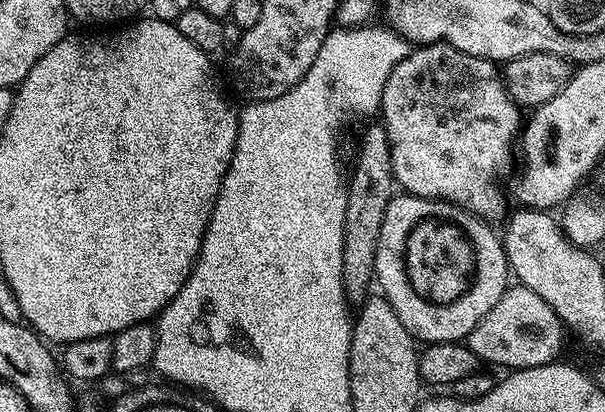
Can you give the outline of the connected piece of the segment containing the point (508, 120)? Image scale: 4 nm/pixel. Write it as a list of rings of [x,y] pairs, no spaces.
[[[430,42],[417,45],[402,60],[402,64],[398,64],[398,68],[394,68],[394,72],[390,72],[390,80],[386,80],[386,88],[382,92],[378,114],[379,117],[384,117],[381,118],[382,125],[386,128],[386,136],[390,136],[392,175],[396,177],[396,186],[401,191],[417,194],[420,198],[438,198],[441,202],[452,202],[455,206],[461,206],[464,210],[469,210],[471,214],[478,214],[485,220],[493,220],[492,218],[498,217],[500,213],[502,213],[501,215],[505,213],[504,194],[496,187],[496,181],[508,169],[510,169],[509,171],[513,169],[514,143],[522,130],[522,110],[504,87],[504,80],[497,63],[478,56],[470,56],[458,48],[449,46],[446,42]]]

